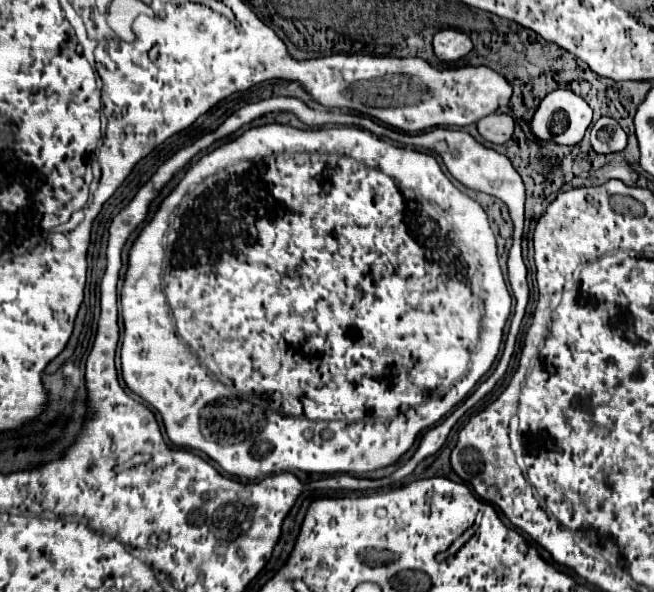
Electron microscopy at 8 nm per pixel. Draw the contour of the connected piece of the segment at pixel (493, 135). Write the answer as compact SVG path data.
M493 113L483 117L479 123L479 133L489 141L489 143L505 143L511 139L513 131L515 131L515 119L507 113Z

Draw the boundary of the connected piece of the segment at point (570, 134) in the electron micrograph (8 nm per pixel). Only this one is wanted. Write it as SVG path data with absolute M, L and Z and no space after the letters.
M571 89L551 91L537 107L531 129L537 139L551 139L559 145L575 145L591 125L593 109Z

